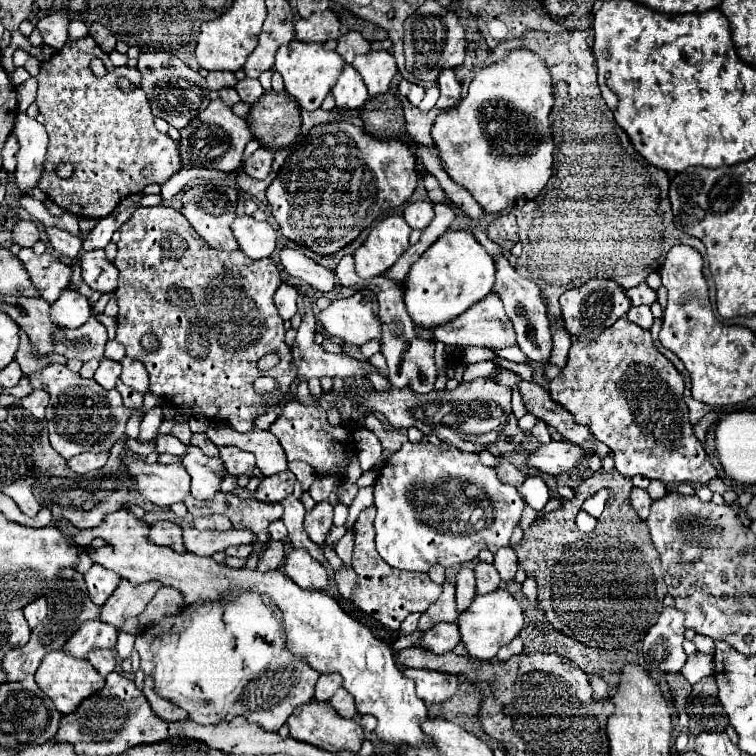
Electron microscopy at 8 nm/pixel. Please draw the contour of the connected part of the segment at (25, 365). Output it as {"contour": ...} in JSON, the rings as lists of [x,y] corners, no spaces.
{"contour":[[[20,329],[19,331],[19,347],[15,354],[15,360],[18,362],[24,376],[29,376],[32,373],[38,372],[46,365],[45,359],[35,359],[32,353],[31,342],[27,334]]]}

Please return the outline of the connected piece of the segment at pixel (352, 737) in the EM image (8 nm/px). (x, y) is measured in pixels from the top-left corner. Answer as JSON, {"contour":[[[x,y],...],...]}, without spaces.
{"contour":[[[310,701],[308,705],[294,709],[294,713],[288,719],[288,725],[290,725],[290,735],[294,739],[310,743],[310,745],[324,749],[324,751],[330,751],[330,753],[338,753],[342,749],[358,753],[362,747],[362,741],[364,741],[364,729],[354,719],[338,717],[338,713],[328,703]]]}

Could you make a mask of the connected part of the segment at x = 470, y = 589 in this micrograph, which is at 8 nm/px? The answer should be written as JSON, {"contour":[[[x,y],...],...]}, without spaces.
{"contour":[[[460,567],[456,573],[456,605],[458,611],[466,611],[472,599],[476,597],[476,583],[474,583],[474,571],[470,567]]]}

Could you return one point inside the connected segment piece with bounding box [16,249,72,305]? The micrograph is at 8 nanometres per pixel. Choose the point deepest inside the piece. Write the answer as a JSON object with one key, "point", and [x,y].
{"point":[50,275]}

